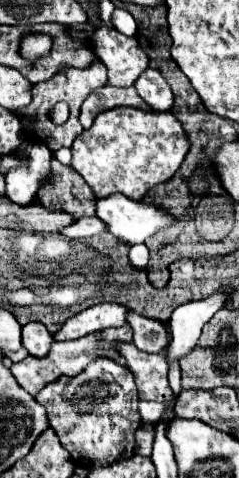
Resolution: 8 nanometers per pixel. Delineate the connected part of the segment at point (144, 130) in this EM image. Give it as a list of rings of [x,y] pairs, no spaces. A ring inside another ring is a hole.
[[[113,107],[97,115],[95,123],[73,141],[71,165],[89,183],[95,197],[123,193],[135,201],[149,189],[169,181],[181,167],[189,141],[173,113],[143,111],[135,107]]]

